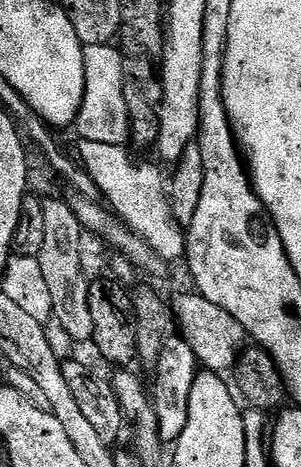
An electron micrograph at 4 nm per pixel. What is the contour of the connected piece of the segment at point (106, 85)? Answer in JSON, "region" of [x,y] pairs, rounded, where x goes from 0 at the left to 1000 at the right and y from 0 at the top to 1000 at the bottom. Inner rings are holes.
{"region":[[[372,94],[282,101],[286,193],[246,268],[246,283],[266,300],[352,304],[362,313],[429,306],[439,263],[425,259],[419,201],[405,201],[409,131],[395,101]]]}

